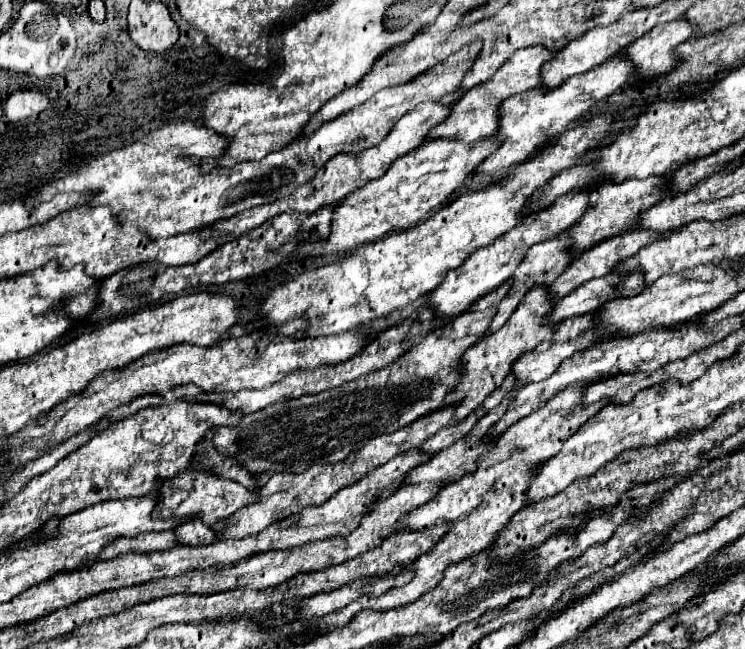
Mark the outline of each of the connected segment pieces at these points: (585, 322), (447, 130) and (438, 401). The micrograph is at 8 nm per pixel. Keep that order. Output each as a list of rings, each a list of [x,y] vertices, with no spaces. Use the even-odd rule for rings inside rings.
[[[595,310],[583,314],[583,316],[573,316],[573,318],[565,318],[563,322],[557,324],[557,332],[553,336],[553,340],[541,342],[535,350],[523,354],[515,364],[513,364],[513,374],[517,376],[517,382],[523,384],[531,384],[531,382],[541,382],[545,378],[549,378],[565,358],[573,356],[577,350],[589,348],[595,344],[595,334],[591,334],[591,314],[595,314]]]
[[[529,46],[527,50],[517,50],[497,72],[493,78],[483,82],[483,86],[475,86],[475,90],[469,90],[463,94],[463,98],[453,106],[453,114],[435,126],[429,134],[429,138],[453,138],[459,142],[475,142],[485,136],[495,134],[495,126],[499,126],[499,106],[503,100],[507,100],[513,94],[521,94],[529,88],[535,88],[541,84],[541,70],[547,60],[551,60],[555,54],[547,50],[545,46]]]
[[[495,306],[485,312],[467,312],[431,332],[391,366],[321,394],[307,394],[247,414],[235,428],[217,428],[213,442],[219,452],[235,456],[247,470],[267,476],[275,472],[303,472],[313,464],[335,464],[371,438],[397,432],[417,418],[439,410],[447,390],[459,382],[459,362],[463,362],[465,350],[487,334],[493,316]]]

